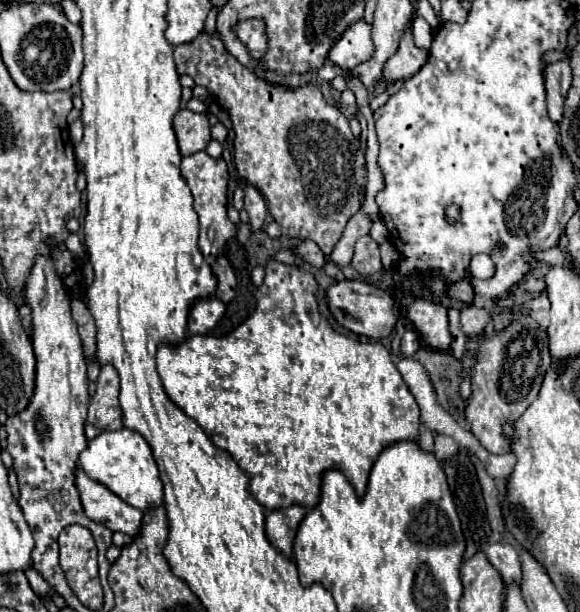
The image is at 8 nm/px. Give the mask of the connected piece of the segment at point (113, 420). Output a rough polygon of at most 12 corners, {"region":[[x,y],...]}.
{"region":[[101,365],[87,421],[101,431],[121,423],[120,379]]}

